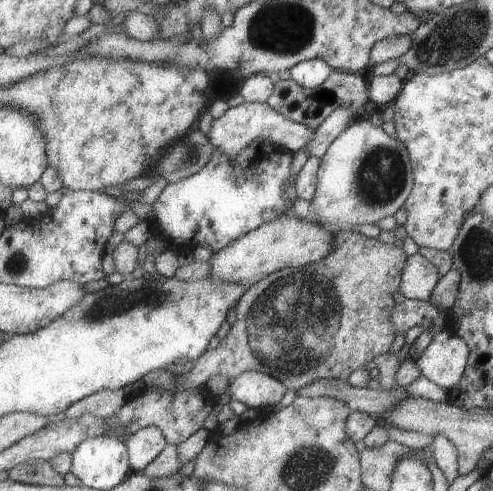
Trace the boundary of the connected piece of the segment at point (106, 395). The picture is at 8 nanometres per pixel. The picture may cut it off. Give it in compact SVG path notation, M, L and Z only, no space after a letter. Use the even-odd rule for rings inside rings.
M123 388L101 390L85 399L80 399L66 414L70 417L79 417L86 412L94 416L109 417L116 414L127 399Z

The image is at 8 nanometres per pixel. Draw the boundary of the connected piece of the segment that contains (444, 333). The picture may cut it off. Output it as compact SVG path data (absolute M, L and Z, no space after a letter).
M452 327L444 328L433 336L416 364L428 380L450 390L462 378L469 354L469 344Z

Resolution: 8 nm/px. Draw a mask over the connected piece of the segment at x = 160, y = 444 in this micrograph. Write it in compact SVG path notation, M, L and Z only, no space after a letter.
M150 425L130 435L125 443L129 447L129 460L133 472L142 472L167 445L164 433Z

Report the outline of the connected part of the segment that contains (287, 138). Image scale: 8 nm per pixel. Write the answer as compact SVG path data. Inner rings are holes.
M243 102L236 107L228 108L222 116L212 119L207 137L215 147L223 148L224 153L235 157L240 149L256 139L270 139L270 143L279 144L282 148L290 149L293 153L298 152L313 139L315 130L315 128L307 127L305 124L284 118L267 102Z

